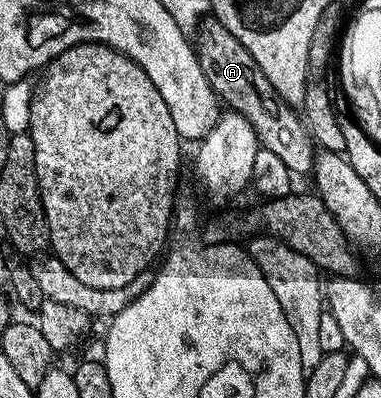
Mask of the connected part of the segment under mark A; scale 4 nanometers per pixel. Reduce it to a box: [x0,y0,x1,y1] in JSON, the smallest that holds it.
[193,17,315,175]

